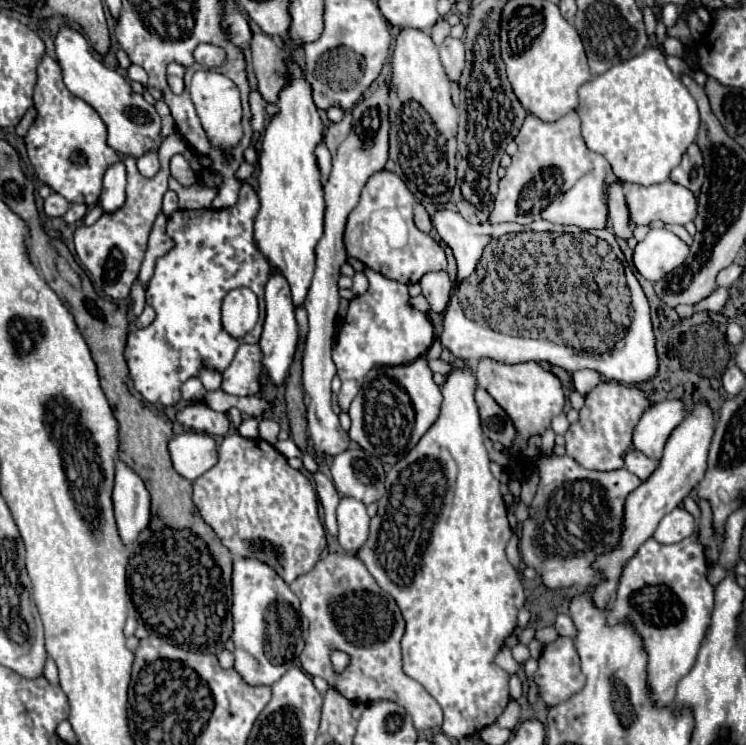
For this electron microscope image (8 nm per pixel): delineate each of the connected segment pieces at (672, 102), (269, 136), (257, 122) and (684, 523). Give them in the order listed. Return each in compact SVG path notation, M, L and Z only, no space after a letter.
M645 48L633 60L621 62L609 68L605 74L599 74L583 84L579 88L577 114L581 118L583 138L589 148L601 152L609 160L613 174L621 182L635 182L641 186L667 182L671 170L681 162L685 150L695 142L699 128L697 104L681 80L667 68L665 54L659 48Z
M291 62L293 68L293 80L289 82L289 88L281 90L279 96L279 108L281 112L271 118L271 124L265 130L263 136L263 152L259 154L259 200L261 210L255 218L255 234L253 240L259 248L259 252L267 258L271 268L275 268L279 274L285 276L291 288L291 300L293 306L303 306L311 280L315 270L315 246L319 238L323 236L323 214L325 214L325 200L323 200L323 186L319 182L319 168L315 160L315 146L321 142L323 136L323 124L317 112L317 106L313 104L313 94L307 84L307 80L301 74L301 68Z
M251 90L251 100L249 102L251 102L251 112L253 112L253 120L251 120L253 130L259 132L259 130L263 130L263 120L265 120L265 100L261 98L259 92Z
M675 508L669 512L657 526L653 538L659 544L675 544L681 542L683 538L689 538L695 532L695 520L687 510Z

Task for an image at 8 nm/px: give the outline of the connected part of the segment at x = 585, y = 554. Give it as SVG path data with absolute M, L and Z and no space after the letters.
M569 456L541 458L539 478L541 482L529 508L529 518L521 524L519 534L523 562L535 568L549 588L597 582L597 574L589 564L619 544L625 496L637 488L641 480L625 472L625 468L611 472L585 470Z

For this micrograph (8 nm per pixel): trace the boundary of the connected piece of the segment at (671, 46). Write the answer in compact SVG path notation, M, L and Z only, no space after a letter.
M668 36L665 42L662 44L663 51L667 55L672 55L676 57L683 57L685 52L685 46L679 42L676 38Z

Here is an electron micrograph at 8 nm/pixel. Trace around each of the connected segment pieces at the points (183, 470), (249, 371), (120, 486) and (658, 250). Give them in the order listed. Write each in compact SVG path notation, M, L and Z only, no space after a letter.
M185 430L169 440L173 468L187 480L197 480L213 464L217 464L217 444L205 432Z
M241 344L231 366L223 372L223 392L233 396L257 394L261 384L261 350L257 344Z
M121 460L115 462L115 482L111 498L119 536L125 544L131 544L149 524L151 500L143 480Z
M655 226L649 230L645 240L637 242L637 246L633 248L633 264L645 280L657 282L665 274L681 266L687 254L689 248L681 238L677 238L663 226Z

